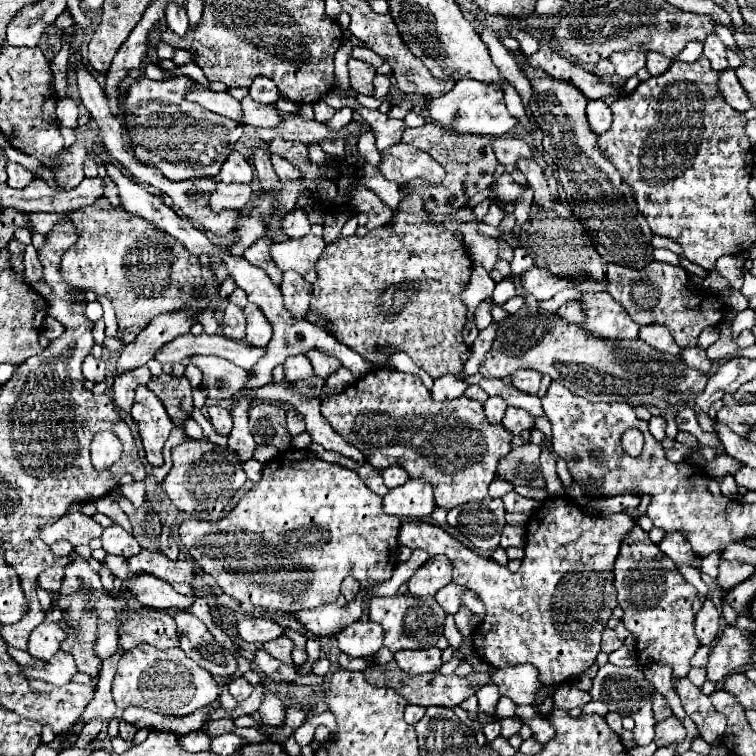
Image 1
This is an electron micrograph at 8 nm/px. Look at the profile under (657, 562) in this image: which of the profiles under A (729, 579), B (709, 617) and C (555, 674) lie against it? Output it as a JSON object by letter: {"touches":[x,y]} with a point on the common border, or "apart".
{"A":"apart","B":{"touches":[695,632]},"C":{"touches":[614,563]}}

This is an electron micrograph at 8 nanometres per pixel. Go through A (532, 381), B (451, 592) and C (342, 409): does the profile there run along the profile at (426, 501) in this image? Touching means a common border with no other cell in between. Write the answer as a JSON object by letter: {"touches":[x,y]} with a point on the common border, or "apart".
{"A":"apart","B":"apart","C":{"touches":[431,487]}}

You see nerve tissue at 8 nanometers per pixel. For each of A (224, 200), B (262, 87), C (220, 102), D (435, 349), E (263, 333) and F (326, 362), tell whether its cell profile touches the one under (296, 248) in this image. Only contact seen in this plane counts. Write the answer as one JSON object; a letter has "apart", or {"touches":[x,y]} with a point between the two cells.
{"A":"apart","B":"apart","C":"apart","D":{"touches":[319,256]},"E":"apart","F":"apart"}

